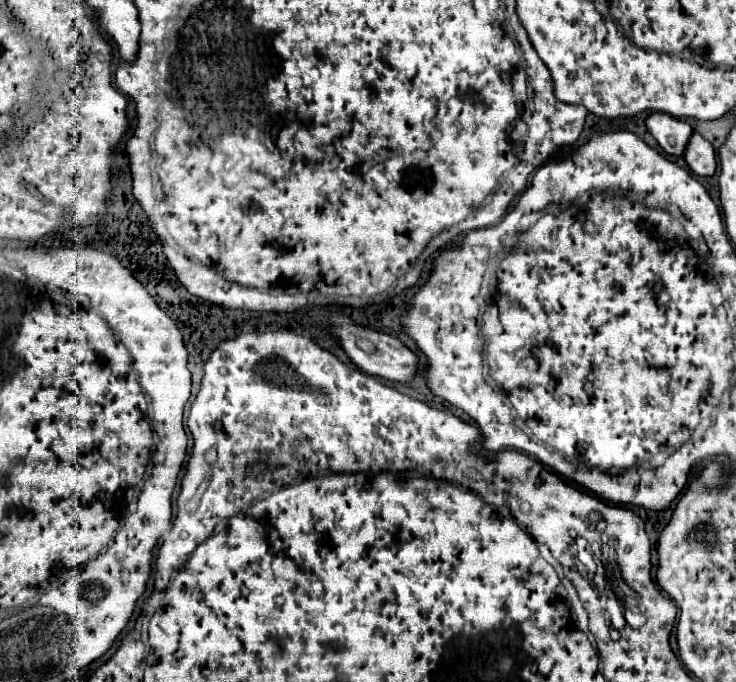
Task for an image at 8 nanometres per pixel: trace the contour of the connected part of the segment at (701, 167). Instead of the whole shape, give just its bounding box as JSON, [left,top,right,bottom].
[683,132,717,176]

